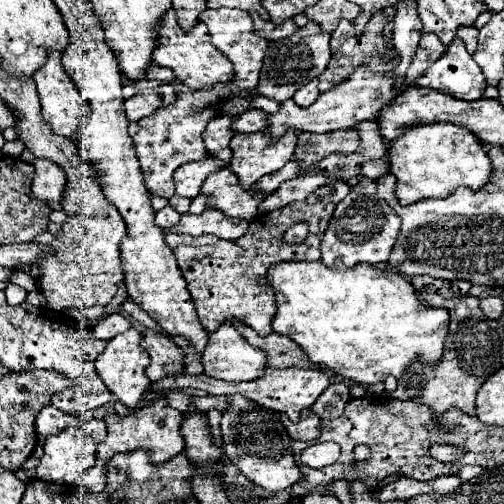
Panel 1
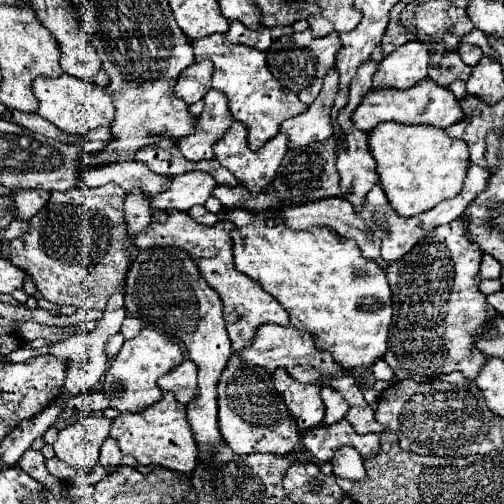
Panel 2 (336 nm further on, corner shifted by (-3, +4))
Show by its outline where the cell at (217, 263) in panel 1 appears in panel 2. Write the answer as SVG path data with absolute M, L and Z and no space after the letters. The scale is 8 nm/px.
M168 210L168 220L164 224L160 222L152 222L144 232L140 232L134 242L140 250L144 248L152 248L152 246L176 246L176 248L184 248L192 260L196 260L200 274L204 276L204 280L220 294L222 304L224 304L224 316L226 316L226 328L228 328L228 336L232 340L232 348L238 352L242 348L246 348L248 344L252 344L256 330L262 324L280 324L280 326L288 326L288 314L282 308L282 304L278 300L274 300L268 292L264 292L260 288L260 284L256 284L256 280L250 280L250 276L244 276L242 272L238 272L234 268L234 256L232 256L232 238L230 232L234 230L232 222L220 220L216 226L202 226L198 222L194 222L188 212L176 212L176 210Z

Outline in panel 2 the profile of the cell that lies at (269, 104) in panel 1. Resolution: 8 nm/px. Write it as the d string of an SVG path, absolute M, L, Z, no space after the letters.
M210 90L204 96L202 114L196 118L196 132L192 136L184 136L178 140L180 152L192 162L212 158L214 140L218 140L228 130L233 120L224 94Z

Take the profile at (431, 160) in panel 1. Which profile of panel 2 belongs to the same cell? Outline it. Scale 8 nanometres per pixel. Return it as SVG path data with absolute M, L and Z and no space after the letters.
M382 122L368 134L368 148L378 164L380 184L384 188L388 202L392 204L392 208L396 208L400 216L406 218L426 212L442 200L458 196L468 170L468 152L464 148L464 142L446 136L444 130L438 130L434 126L402 126L396 122Z

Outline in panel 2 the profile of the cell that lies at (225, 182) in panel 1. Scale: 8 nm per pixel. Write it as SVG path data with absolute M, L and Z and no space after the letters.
M186 172L172 176L164 190L152 198L156 210L190 210L196 204L204 204L212 194L216 180L206 172Z

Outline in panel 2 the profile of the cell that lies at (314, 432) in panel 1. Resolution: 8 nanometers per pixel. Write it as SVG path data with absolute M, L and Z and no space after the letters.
M332 386L322 388L322 400L326 404L326 416L324 416L322 424L326 424L326 426L338 422L348 412L348 402Z

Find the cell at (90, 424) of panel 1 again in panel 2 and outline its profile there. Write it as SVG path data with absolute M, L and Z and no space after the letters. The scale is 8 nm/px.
M108 438L100 450L100 464L106 468L106 472L114 472L114 470L118 470L120 460L122 460L120 448L116 446L116 442L112 438Z

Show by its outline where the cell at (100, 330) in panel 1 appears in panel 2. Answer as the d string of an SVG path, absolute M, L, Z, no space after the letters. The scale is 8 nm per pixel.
M126 318L124 320L124 324L122 324L122 336L124 338L134 338L134 336L138 336L138 332L142 330L142 324L140 324L140 320L138 318Z

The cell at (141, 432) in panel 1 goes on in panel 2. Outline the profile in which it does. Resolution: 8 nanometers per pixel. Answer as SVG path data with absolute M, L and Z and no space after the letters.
M164 392L164 398L148 406L144 412L120 414L112 422L110 438L118 442L118 448L122 450L122 454L134 456L138 464L144 464L144 466L156 464L156 466L164 466L184 474L190 474L196 468L198 446L192 436L190 424L186 420L186 406L174 400L172 392Z

